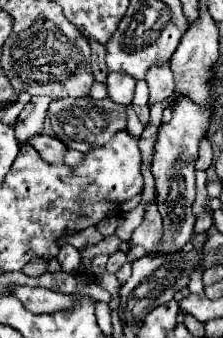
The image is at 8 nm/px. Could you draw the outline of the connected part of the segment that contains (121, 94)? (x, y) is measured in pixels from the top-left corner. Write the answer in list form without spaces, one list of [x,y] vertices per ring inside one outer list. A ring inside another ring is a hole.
[[[111,71],[107,77],[107,87],[109,87],[109,97],[115,103],[131,105],[133,95],[135,95],[135,77],[121,73],[121,71]]]

